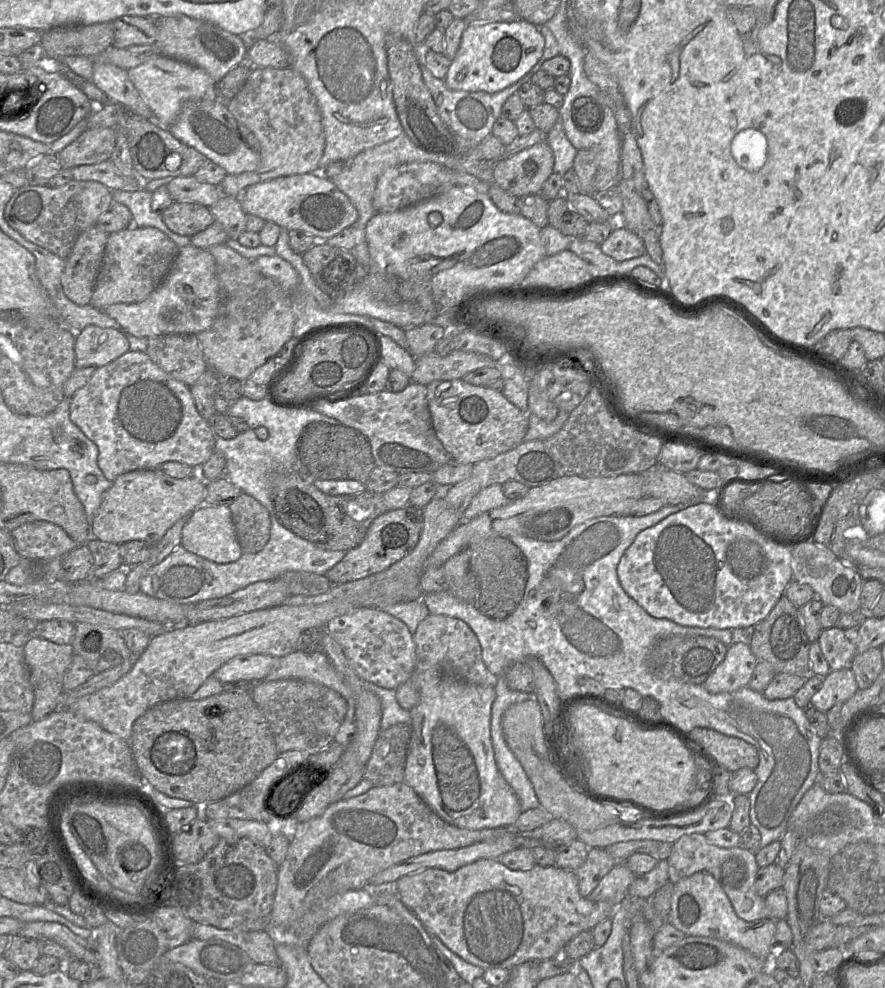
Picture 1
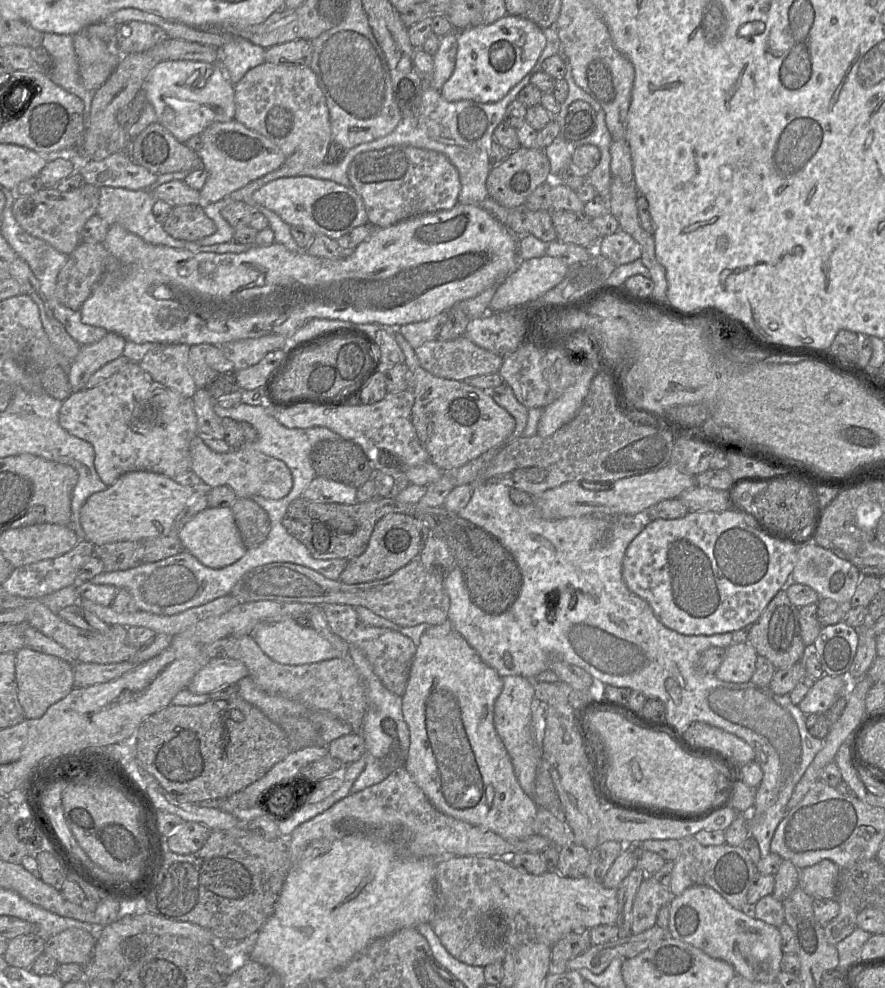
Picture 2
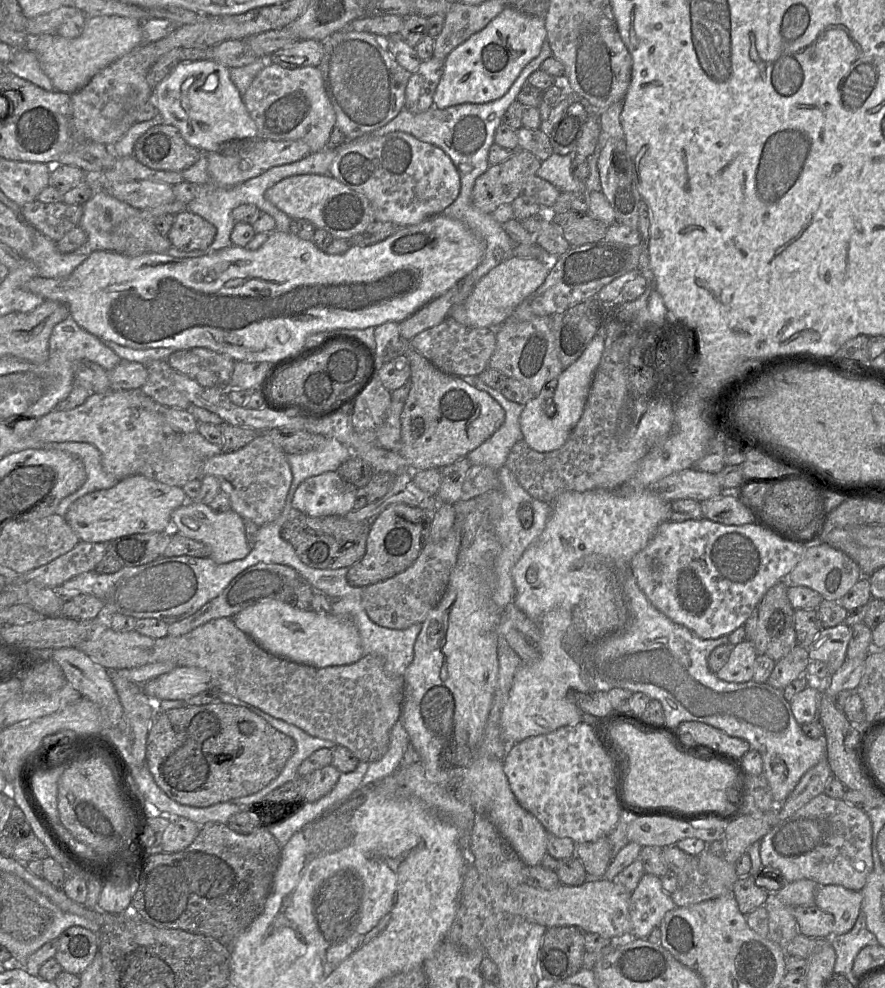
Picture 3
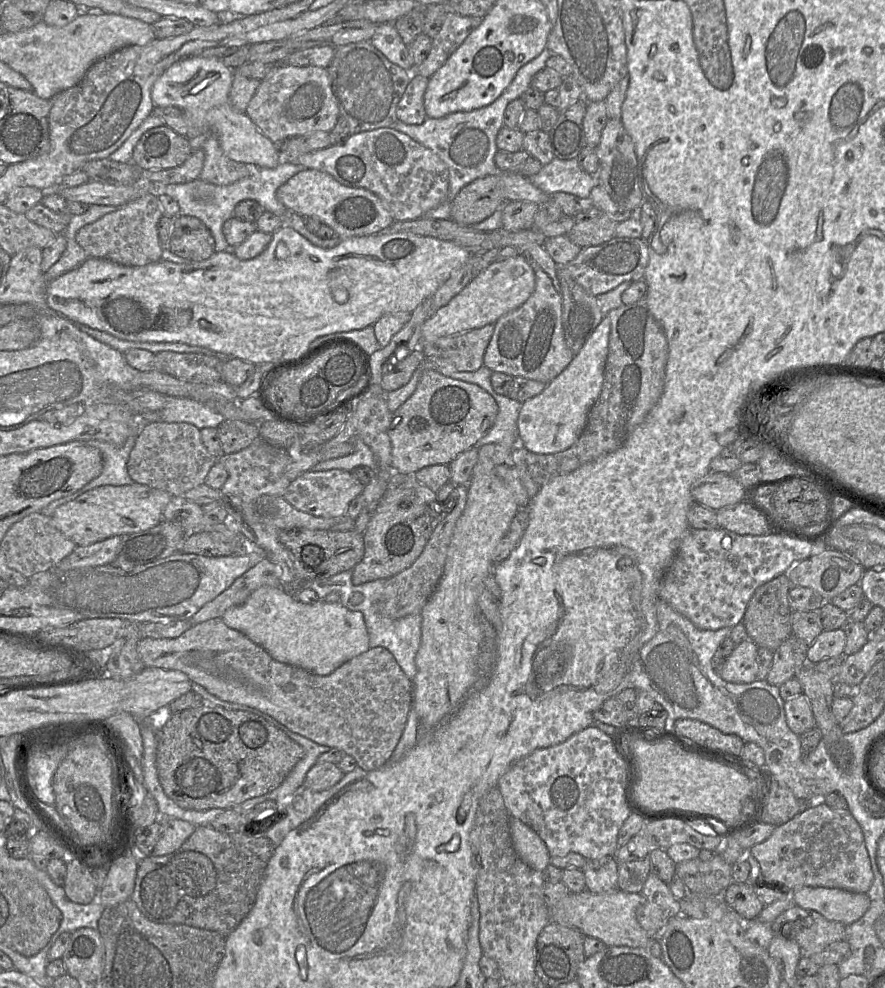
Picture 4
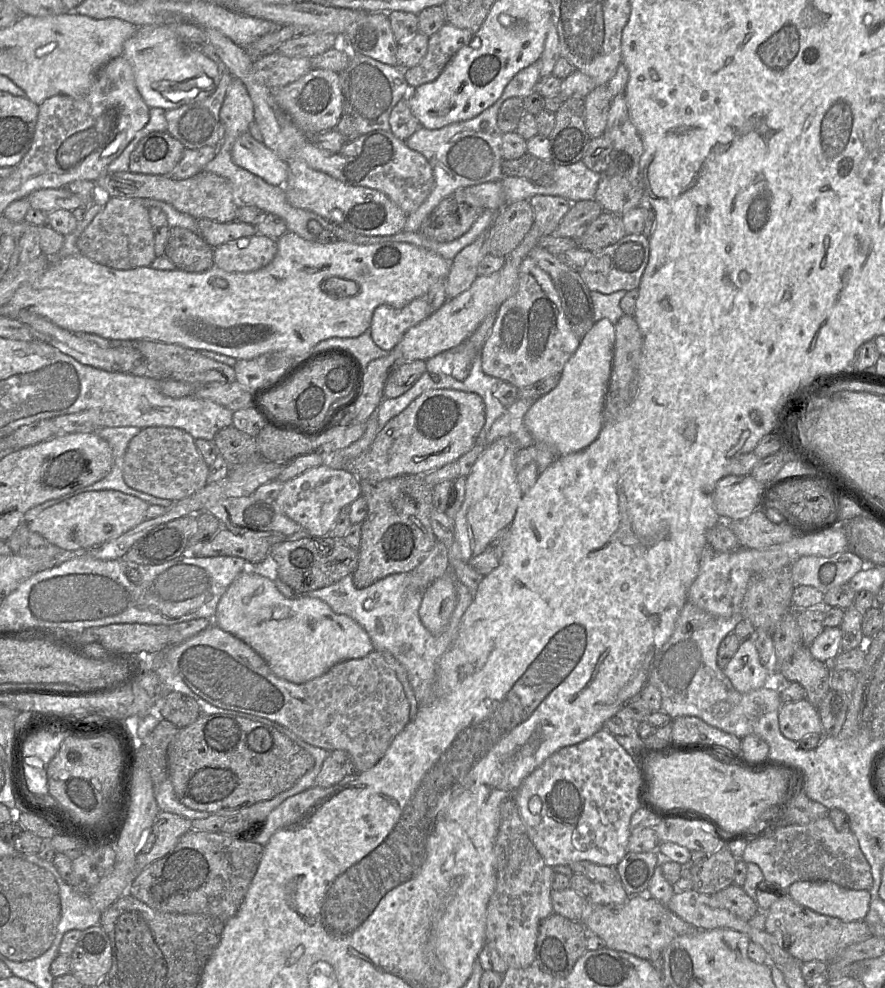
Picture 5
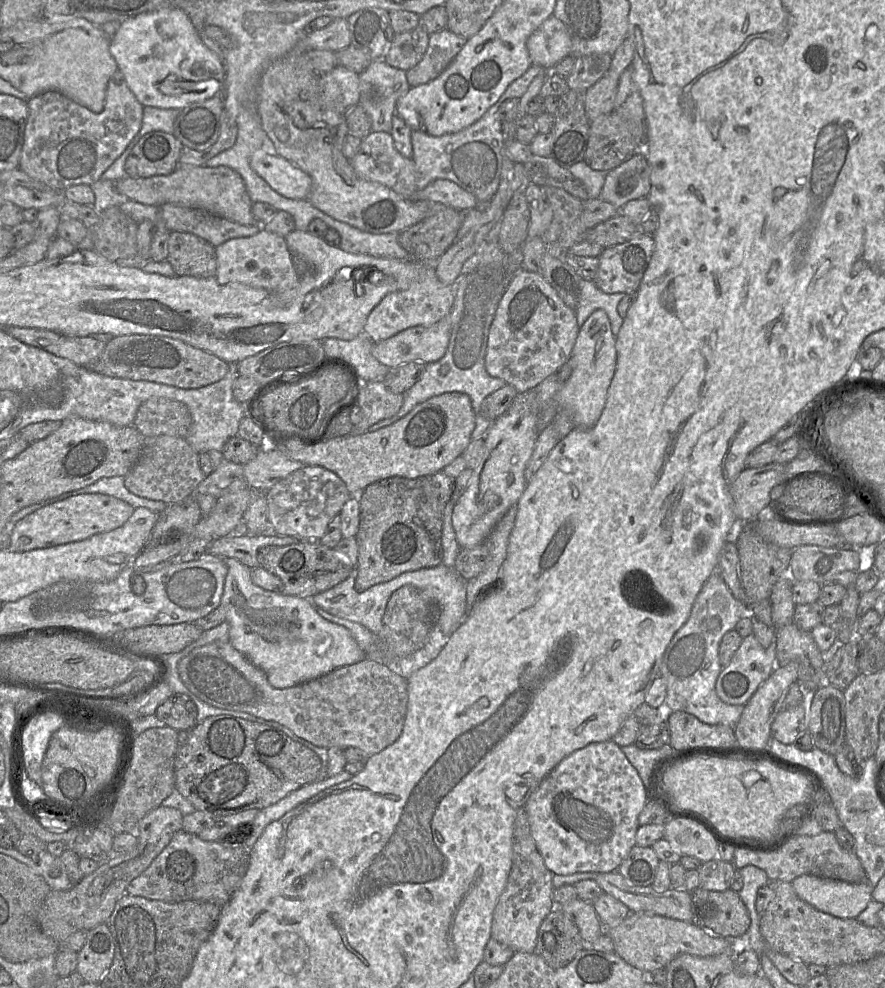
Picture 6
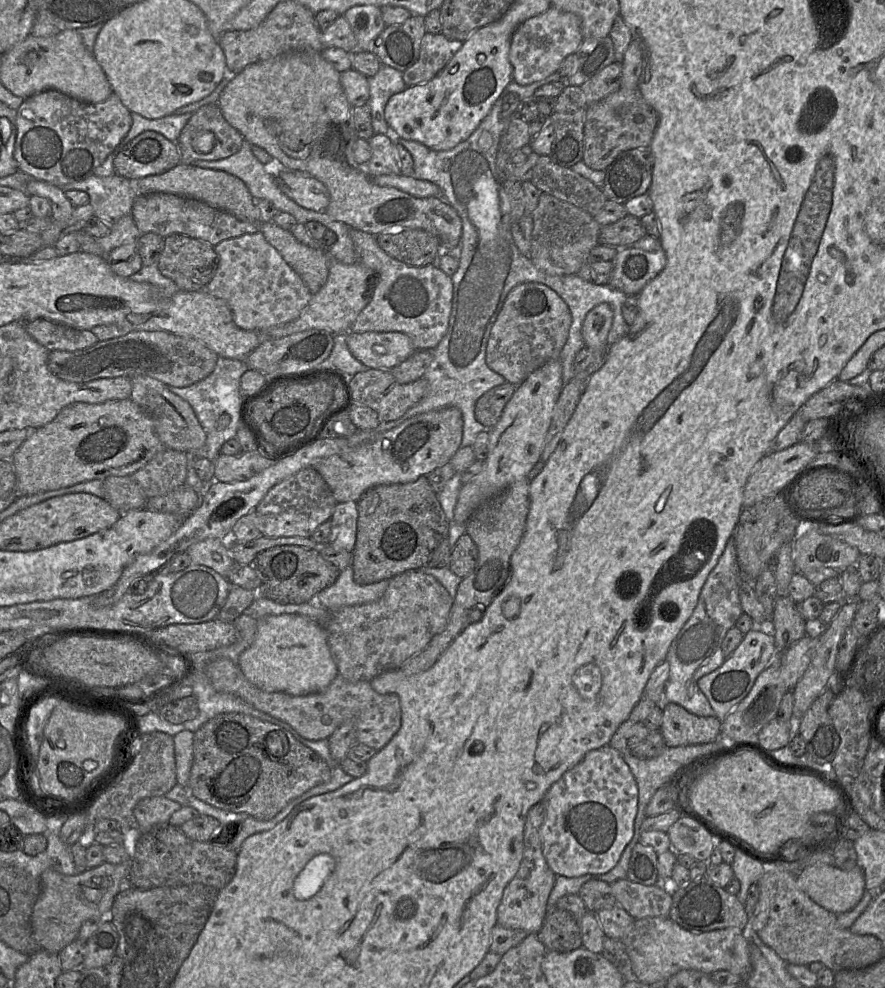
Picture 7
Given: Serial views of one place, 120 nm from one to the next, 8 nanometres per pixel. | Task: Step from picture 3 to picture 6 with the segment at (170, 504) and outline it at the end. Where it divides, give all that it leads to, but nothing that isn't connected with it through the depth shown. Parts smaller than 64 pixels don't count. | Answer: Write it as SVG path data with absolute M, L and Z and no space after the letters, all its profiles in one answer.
M101 493L71 496L46 505L17 521L10 531L9 550L25 552L80 541L122 526L135 508L118 498Z

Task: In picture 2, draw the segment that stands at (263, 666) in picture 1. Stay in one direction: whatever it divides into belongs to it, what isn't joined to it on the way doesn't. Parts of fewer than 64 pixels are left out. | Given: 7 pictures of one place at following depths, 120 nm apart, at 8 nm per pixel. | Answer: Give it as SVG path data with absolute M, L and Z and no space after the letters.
M215 657L195 674L187 689L195 694L210 694L223 686L237 684L247 675L248 669L243 662Z

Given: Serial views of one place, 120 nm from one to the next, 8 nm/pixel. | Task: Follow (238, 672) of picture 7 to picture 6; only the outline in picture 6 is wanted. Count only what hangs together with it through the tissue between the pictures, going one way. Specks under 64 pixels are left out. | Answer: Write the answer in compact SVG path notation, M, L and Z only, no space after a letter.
M217 641L197 648L186 657L181 659L178 663L178 673L185 686L199 699L209 705L227 710L243 711L266 720L278 722L283 726L290 728L299 737L319 747L325 747L327 749L330 747L339 747L343 750L348 747L356 747L361 749L368 756L380 752L396 741L396 739L402 732L404 718L407 710L408 693L406 679L400 674L392 671L387 666L366 658L356 664L351 664L335 669L334 671L317 679L285 689L276 689L268 682L265 672L253 665L239 651L234 649L230 642Z

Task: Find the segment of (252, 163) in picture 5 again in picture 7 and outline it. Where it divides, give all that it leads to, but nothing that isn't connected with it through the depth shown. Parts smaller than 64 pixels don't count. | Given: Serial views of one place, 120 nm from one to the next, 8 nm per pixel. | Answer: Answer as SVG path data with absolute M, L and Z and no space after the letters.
M277 167L275 181L290 199L303 208L325 212L329 205L330 195L326 186L308 174Z

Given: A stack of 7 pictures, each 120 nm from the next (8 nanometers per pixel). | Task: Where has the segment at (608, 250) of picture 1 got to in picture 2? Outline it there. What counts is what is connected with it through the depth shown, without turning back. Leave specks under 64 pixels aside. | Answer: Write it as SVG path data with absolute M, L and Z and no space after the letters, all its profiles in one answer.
M623 230L601 237L595 251L616 266L632 263L640 259L642 254L640 244Z

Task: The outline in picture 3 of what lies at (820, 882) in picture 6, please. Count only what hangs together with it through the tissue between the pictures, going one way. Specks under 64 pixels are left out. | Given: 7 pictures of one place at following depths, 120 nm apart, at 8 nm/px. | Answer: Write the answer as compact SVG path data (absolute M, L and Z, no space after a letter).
M838 885L818 886L814 905L834 916L833 936L848 933L861 911L863 894Z

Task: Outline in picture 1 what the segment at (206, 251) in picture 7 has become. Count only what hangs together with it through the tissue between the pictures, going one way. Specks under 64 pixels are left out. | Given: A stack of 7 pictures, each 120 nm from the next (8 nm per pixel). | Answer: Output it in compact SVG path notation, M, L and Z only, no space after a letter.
M174 201L161 216L169 230L188 237L206 230L214 222L210 209L194 202Z

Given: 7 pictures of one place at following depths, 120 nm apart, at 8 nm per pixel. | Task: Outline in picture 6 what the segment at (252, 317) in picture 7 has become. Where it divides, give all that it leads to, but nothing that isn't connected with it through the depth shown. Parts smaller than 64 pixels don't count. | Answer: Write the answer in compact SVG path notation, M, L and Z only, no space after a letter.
M261 228L249 237L234 238L215 247L217 271L215 278L220 285L238 282L270 293L282 293L298 285L299 276L294 268L293 256L285 237Z

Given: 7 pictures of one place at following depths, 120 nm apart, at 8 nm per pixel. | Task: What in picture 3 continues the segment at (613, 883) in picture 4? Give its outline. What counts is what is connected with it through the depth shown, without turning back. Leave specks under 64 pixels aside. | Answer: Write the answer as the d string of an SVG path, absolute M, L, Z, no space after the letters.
M608 836L593 842L575 843L575 856L583 864L589 879L603 878L611 862Z

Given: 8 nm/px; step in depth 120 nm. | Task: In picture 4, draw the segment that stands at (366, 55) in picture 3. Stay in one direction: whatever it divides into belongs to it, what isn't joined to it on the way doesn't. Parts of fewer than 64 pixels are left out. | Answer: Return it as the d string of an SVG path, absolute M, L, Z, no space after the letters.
M370 41L337 47L327 71L340 116L348 121L352 133L393 128L397 105L411 81L410 71L391 63Z

